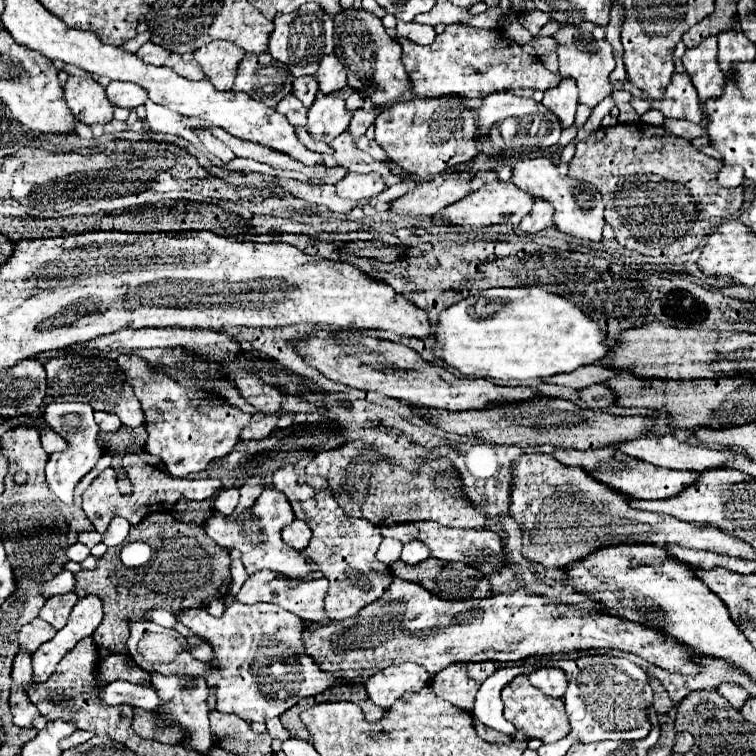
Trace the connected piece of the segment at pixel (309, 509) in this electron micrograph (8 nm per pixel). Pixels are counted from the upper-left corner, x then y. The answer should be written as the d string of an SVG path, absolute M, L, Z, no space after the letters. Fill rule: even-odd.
M291 466L279 468L273 474L273 484L289 498L295 516L307 522L313 532L305 554L307 560L317 564L317 570L329 580L329 590L325 596L325 610L329 618L345 620L349 616L355 616L373 600L381 598L381 594L389 588L393 576L391 570L375 558L381 542L381 538L375 536L375 532L379 532L379 526L371 524L369 520L347 518L327 488L313 488L307 484L299 486L297 476L291 474Z

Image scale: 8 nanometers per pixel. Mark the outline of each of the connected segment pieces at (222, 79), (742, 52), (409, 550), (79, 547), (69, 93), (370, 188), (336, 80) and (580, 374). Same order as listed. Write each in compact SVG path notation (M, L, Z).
M213 40L211 44L195 50L193 58L199 62L203 74L217 90L229 90L235 80L235 68L245 54L235 48L235 44L223 44L223 40Z
M739 24L731 28L731 32L719 34L719 68L727 78L733 76L737 62L753 62L755 60L755 44L747 40Z
M405 544L403 546L401 560L405 564L413 566L413 564L419 564L419 562L423 562L427 558L429 558L429 552L427 552L427 548L423 548L423 544Z
M79 542L67 548L67 558L73 560L73 562L83 562L87 556L89 556L89 548L83 546L83 544L79 544Z
M69 76L65 84L65 100L75 118L87 126L107 124L113 120L113 106L105 96L103 86L93 78Z
M349 172L335 186L337 186L337 194L341 198L349 198L349 200L369 200L385 190L383 178L375 172L369 172L369 174Z
M333 54L323 56L319 70L317 70L317 80L319 80L319 88L323 94L331 94L331 92L343 90L347 86L345 68L337 56L333 56Z
M591 364L591 366L583 366L583 368L577 368L577 370L573 370L573 372L567 372L567 374L557 374L555 378L545 378L543 382L581 390L581 388L591 386L591 384L603 384L607 378L611 378L611 376L615 376L615 374L617 374L617 372L611 372L609 368Z

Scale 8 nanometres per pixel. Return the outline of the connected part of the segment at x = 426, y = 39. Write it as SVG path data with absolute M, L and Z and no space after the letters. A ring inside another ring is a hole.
M397 22L395 38L407 38L415 44L427 46L427 44L433 44L435 30L433 30L433 26L423 26L417 22Z

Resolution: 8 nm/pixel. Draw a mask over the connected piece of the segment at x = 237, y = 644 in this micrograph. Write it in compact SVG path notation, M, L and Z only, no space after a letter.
M239 606L225 608L221 618L213 618L205 608L179 610L175 612L175 616L181 624L185 624L191 630L193 636L205 640L215 652L217 662L207 664L209 670L205 672L205 680L215 694L219 712L237 714L245 722L267 722L269 718L279 716L291 706L295 706L301 698L317 696L339 682L323 674L323 670L319 670L319 666L303 654L301 634L305 622L301 618L239 618Z

